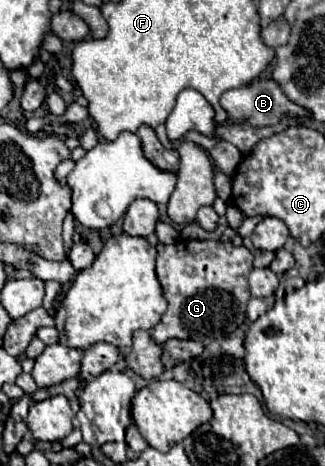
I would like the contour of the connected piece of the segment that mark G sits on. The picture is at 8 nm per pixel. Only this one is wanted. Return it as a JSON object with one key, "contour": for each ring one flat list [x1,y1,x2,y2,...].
{"contour":[[178,239,172,245,158,243,156,275,168,299,168,311,154,327,154,341,164,345,168,339,196,339,206,337,224,339,236,331,246,319,246,305,250,301,248,273,254,269,252,253,230,241,192,241]]}

